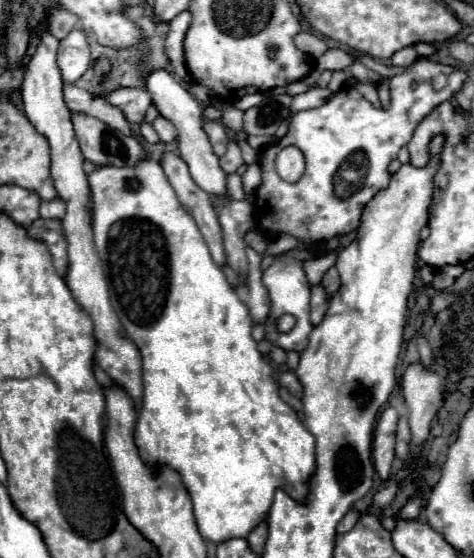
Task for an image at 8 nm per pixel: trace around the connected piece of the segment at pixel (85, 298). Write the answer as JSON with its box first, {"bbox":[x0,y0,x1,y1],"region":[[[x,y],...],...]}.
{"bbox":[21,26,143,410],"region":[[[39,26],[35,32],[41,34],[41,42],[37,46],[35,56],[31,58],[27,66],[27,74],[21,86],[21,96],[25,104],[25,116],[33,124],[33,128],[43,134],[51,146],[51,176],[55,182],[57,196],[67,204],[67,214],[61,220],[63,236],[67,240],[69,250],[69,266],[65,274],[65,282],[69,290],[73,292],[75,300],[81,308],[85,308],[93,320],[93,336],[97,340],[95,348],[95,362],[109,374],[109,378],[127,390],[127,394],[133,398],[135,408],[139,410],[141,396],[143,396],[143,384],[141,384],[141,358],[139,350],[133,346],[129,338],[123,336],[119,318],[111,306],[109,290],[107,290],[107,278],[103,274],[101,262],[97,262],[97,250],[93,244],[93,212],[89,208],[91,204],[91,188],[87,182],[87,174],[83,170],[83,152],[79,150],[79,142],[75,142],[75,128],[71,126],[71,110],[67,110],[65,98],[63,98],[63,76],[57,68],[57,48],[59,40],[53,38],[49,32],[41,30]]]}

